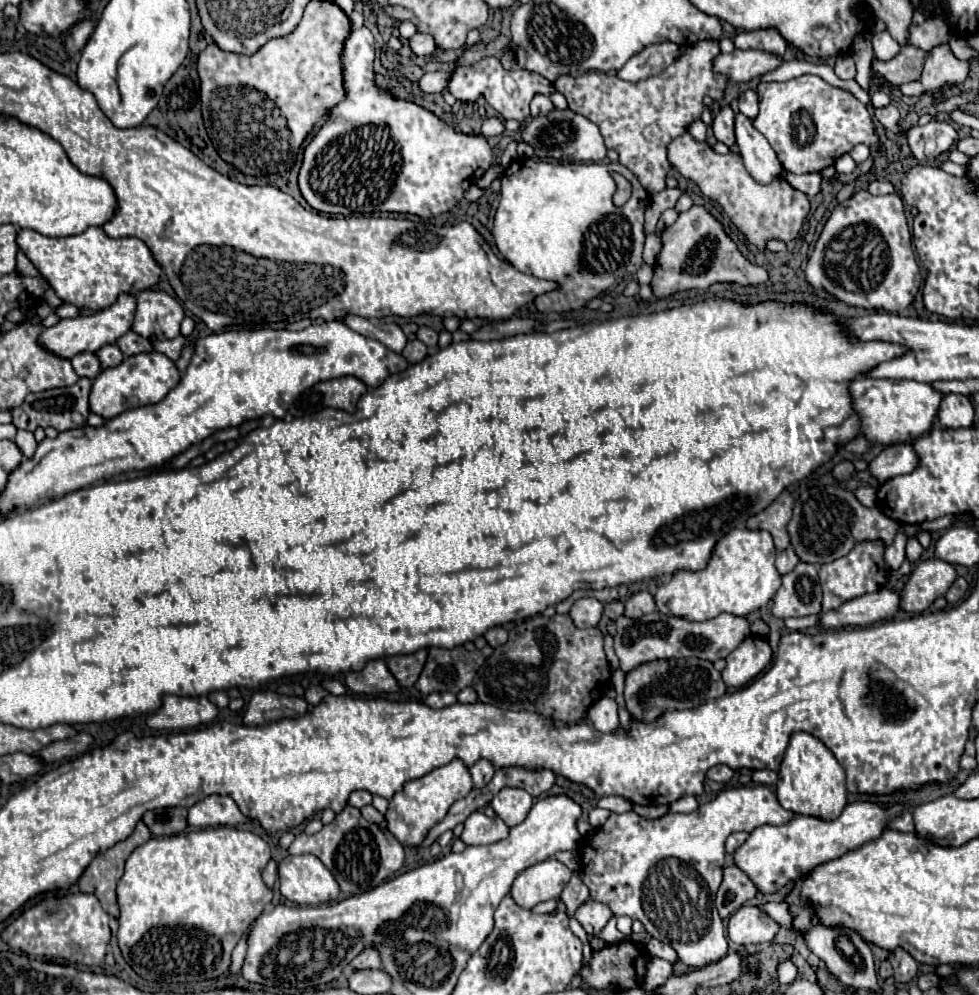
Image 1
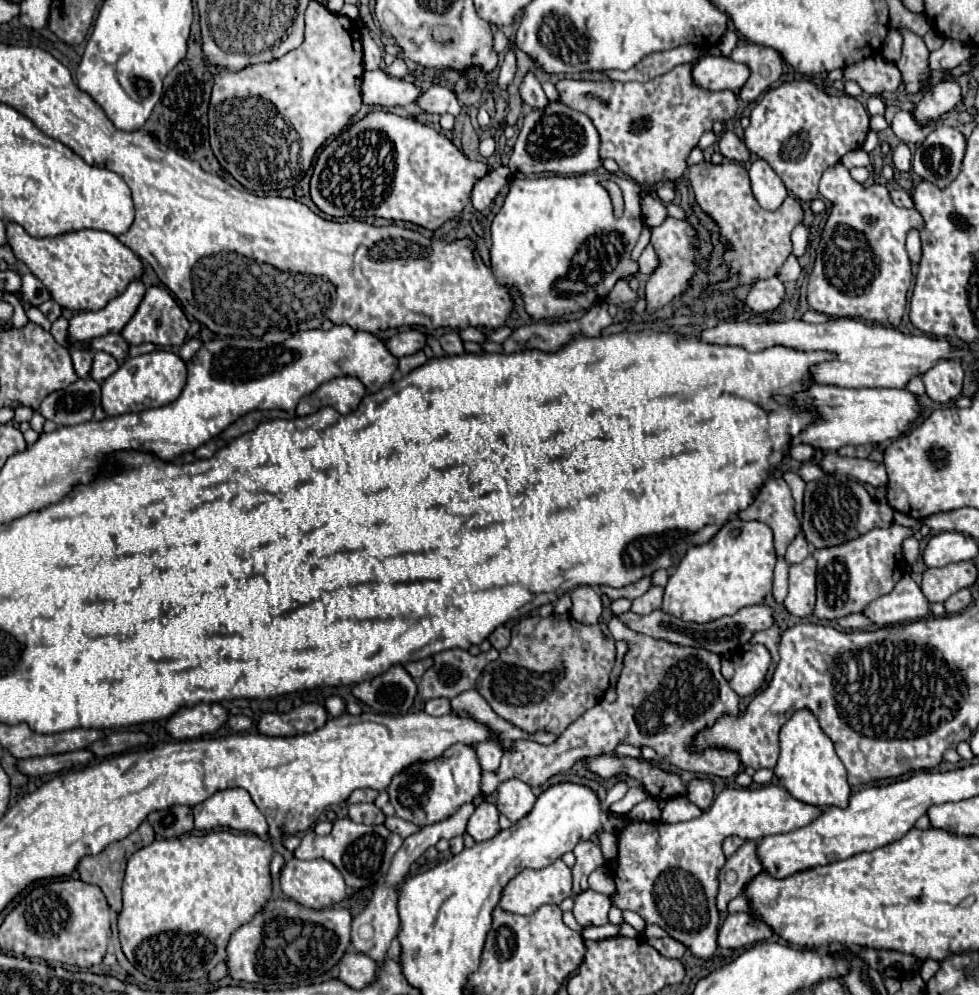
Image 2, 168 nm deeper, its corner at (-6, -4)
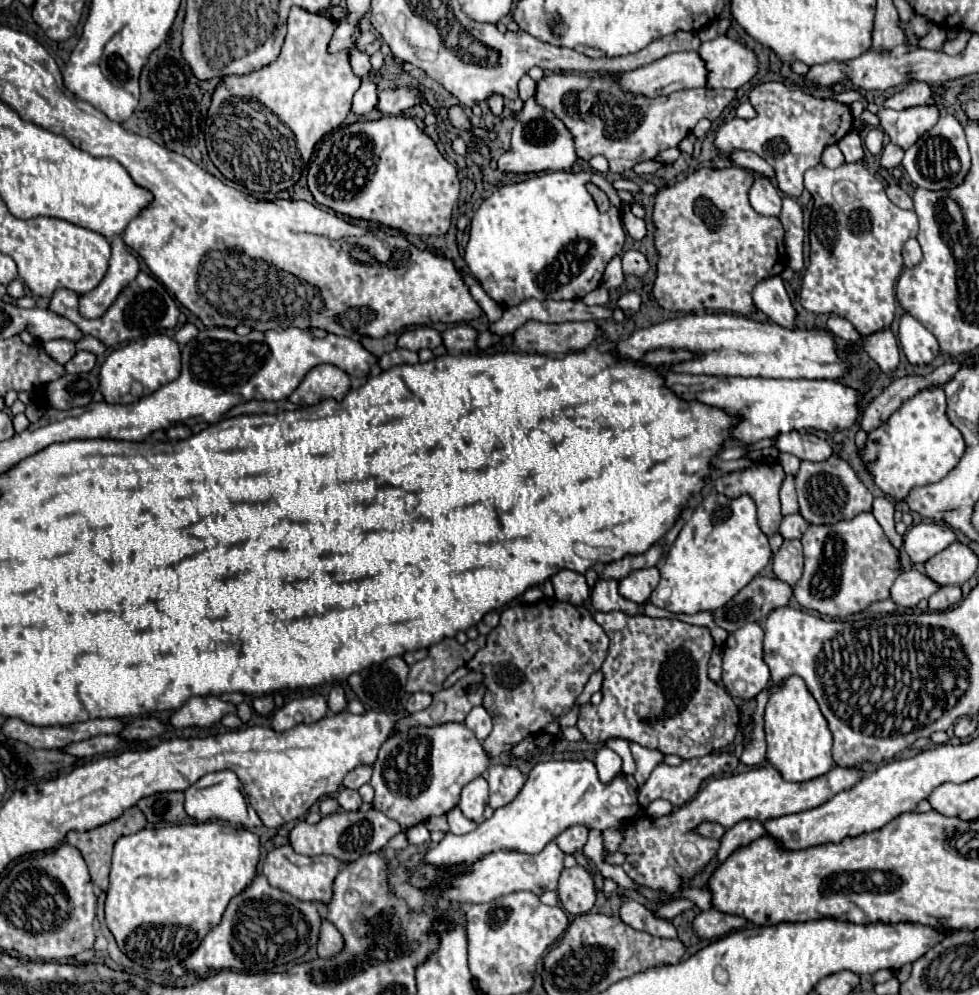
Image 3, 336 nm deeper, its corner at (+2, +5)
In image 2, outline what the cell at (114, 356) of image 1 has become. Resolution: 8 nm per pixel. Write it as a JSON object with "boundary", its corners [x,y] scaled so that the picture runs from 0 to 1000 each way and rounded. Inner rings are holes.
{"boundary":[[[98,354],[96,356],[96,364],[94,364],[94,372],[92,372],[92,378],[98,382],[98,384],[104,384],[108,382],[114,374],[118,374],[121,370],[121,364],[116,358],[108,356],[108,354]]]}

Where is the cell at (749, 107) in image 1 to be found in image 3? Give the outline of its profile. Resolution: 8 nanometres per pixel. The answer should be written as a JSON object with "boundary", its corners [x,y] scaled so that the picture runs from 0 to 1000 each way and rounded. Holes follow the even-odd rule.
{"boundary":[[[742,35],[717,43],[713,53],[727,71],[723,75],[723,87],[727,89],[756,89],[774,73],[772,53]]]}

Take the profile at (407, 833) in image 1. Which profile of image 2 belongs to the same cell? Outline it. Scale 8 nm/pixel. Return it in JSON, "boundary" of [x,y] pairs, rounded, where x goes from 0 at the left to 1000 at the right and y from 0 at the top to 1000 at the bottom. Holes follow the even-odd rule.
{"boundary":[[[464,748],[458,754],[454,760],[437,766],[425,766],[400,782],[394,796],[398,800],[398,808],[402,810],[407,822],[423,826],[429,832],[445,828],[462,820],[462,816],[466,816],[472,808],[480,806],[490,796],[492,772],[484,750]]]}

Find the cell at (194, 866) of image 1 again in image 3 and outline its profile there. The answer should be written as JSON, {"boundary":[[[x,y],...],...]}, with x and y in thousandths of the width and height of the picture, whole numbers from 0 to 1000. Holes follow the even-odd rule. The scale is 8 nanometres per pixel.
{"boundary":[[[210,825],[210,827],[190,827],[190,829],[172,829],[165,833],[145,833],[137,839],[123,841],[116,849],[116,859],[114,859],[114,875],[112,875],[112,891],[108,897],[108,930],[114,936],[123,956],[131,960],[137,968],[149,972],[149,974],[161,974],[161,976],[174,976],[174,972],[184,970],[188,964],[192,964],[208,946],[212,936],[221,932],[235,908],[237,902],[245,899],[261,881],[261,869],[266,863],[266,841],[261,837],[255,837],[249,831],[237,831],[237,829],[227,829],[221,825]]]}

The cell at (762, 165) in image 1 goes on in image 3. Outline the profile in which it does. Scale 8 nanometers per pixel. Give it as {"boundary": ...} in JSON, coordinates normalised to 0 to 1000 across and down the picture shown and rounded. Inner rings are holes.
{"boundary":[[[772,176],[768,188],[766,188],[766,204],[776,216],[797,216],[799,210],[799,198],[795,190],[789,186],[789,182],[780,176]]]}

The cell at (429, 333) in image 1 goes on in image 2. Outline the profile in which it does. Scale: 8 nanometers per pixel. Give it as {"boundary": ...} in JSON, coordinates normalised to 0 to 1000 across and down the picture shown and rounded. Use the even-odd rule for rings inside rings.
{"boundary":[[[466,332],[451,336],[451,338],[449,338],[449,346],[451,346],[454,354],[460,356],[460,358],[464,358],[464,356],[474,356],[474,346],[472,346],[472,340],[470,340],[470,336],[468,336]]]}

